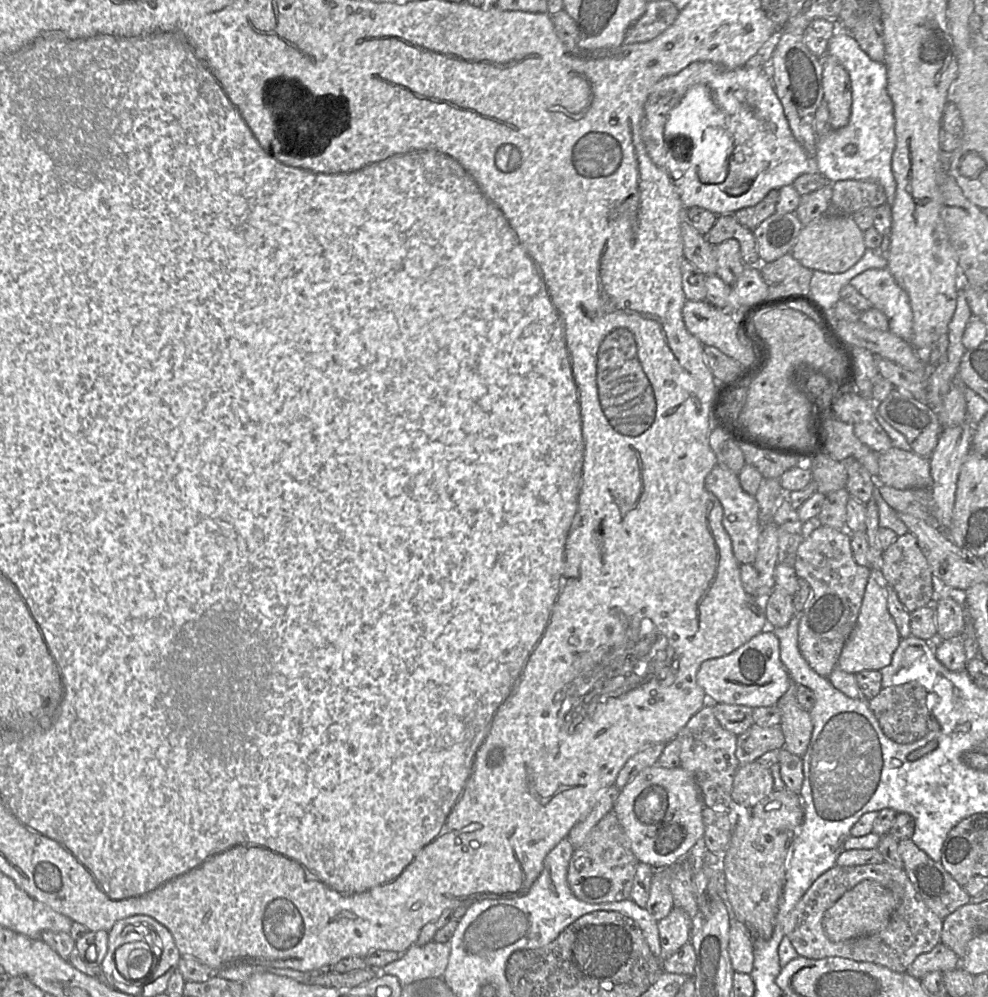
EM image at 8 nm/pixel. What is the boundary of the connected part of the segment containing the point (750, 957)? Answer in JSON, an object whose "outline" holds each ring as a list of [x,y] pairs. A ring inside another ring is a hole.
{"outline":[[[730,919],[728,953],[735,972],[750,974],[753,969],[754,951],[744,926]]]}

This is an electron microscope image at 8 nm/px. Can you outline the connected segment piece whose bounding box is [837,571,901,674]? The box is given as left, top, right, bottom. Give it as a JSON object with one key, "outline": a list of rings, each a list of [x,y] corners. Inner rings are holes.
{"outline":[[[871,571],[855,627],[849,635],[837,661],[837,667],[839,667],[841,670],[852,674],[859,673],[863,670],[880,671],[880,669],[888,666],[891,663],[893,653],[897,649],[901,637],[894,619],[888,611],[886,586],[887,585],[881,580],[881,578],[879,578],[877,574],[873,574]]]}

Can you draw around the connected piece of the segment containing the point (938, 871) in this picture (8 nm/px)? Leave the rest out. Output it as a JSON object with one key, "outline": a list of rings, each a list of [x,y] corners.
{"outline":[[[911,839],[898,842],[898,851],[903,860],[907,876],[927,907],[940,919],[945,919],[959,907],[970,902],[970,896],[962,886],[944,869],[940,862],[933,861]]]}

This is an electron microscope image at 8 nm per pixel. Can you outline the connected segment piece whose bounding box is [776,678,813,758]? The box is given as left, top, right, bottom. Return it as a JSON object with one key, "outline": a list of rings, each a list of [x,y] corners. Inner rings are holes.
{"outline":[[[791,678],[788,690],[776,705],[781,711],[779,725],[785,737],[783,748],[802,758],[811,739],[813,724],[809,711],[802,709],[796,700],[797,685]]]}

